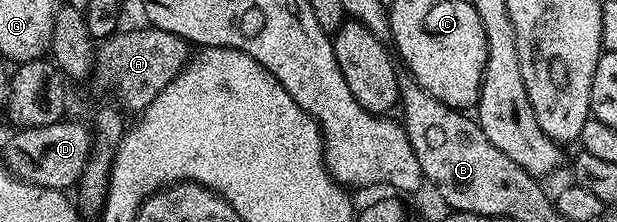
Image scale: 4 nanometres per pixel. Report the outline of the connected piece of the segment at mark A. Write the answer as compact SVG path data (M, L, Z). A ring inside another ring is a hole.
M143 26L143 31L126 31L115 33L105 40L104 47L114 58L114 83L118 86L121 106L127 112L141 113L191 62L186 40L172 33L162 31L160 27Z

